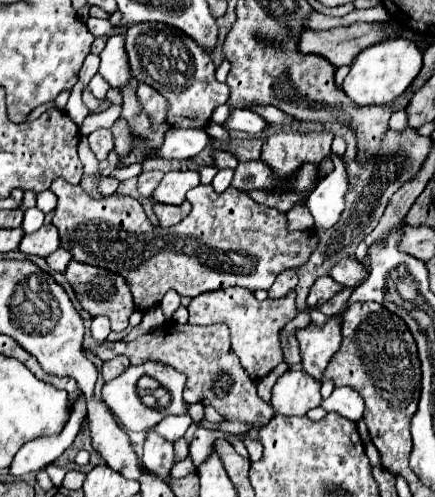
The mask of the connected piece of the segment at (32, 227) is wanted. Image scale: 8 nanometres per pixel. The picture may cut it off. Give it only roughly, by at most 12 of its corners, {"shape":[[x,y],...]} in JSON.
{"shape":[[38,207],[24,211],[26,233],[44,225],[44,213]]}

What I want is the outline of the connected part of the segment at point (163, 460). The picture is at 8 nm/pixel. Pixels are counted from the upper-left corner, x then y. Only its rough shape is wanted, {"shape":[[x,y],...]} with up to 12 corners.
{"shape":[[147,433],[142,464],[165,481],[174,445]]}

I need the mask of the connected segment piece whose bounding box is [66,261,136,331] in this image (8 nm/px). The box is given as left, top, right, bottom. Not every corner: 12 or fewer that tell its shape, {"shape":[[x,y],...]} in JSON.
{"shape":[[70,261],[66,279],[92,317],[110,317],[112,331],[134,313],[122,275]]}

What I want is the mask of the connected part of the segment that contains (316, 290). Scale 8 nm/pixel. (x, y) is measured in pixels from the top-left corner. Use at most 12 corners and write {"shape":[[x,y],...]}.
{"shape":[[328,275],[318,279],[308,295],[308,305],[328,301],[342,291]]}

